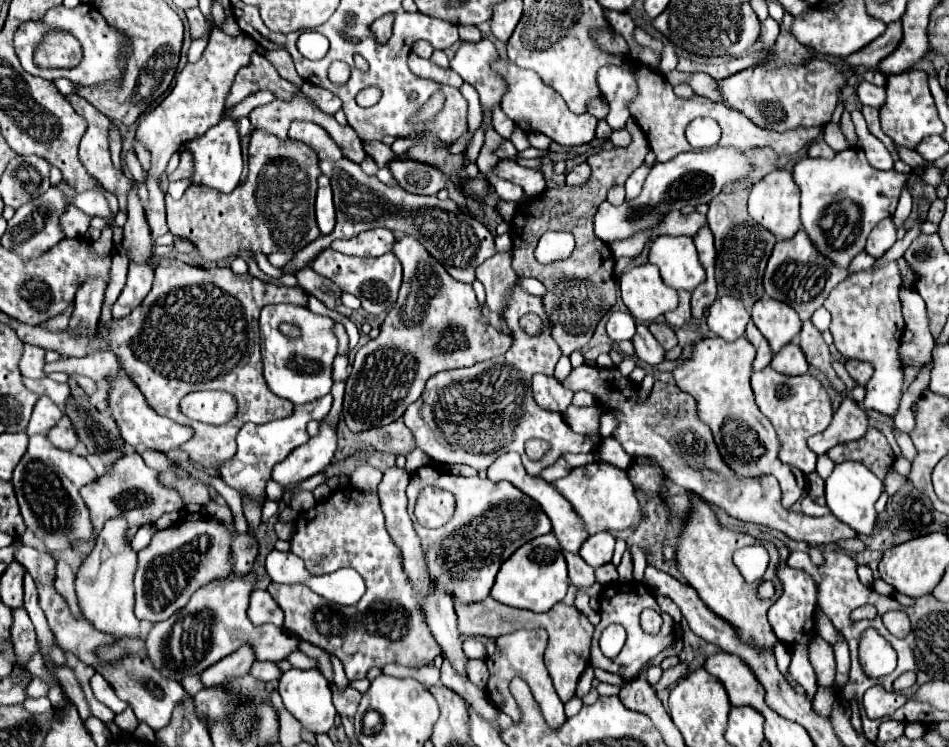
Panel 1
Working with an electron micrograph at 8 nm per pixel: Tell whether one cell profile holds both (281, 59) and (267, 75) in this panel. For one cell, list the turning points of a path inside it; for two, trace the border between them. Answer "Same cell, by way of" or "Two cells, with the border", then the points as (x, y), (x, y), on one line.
Two cells, with the border (265, 57), (266, 60), (273, 64), (284, 80), (300, 88)

